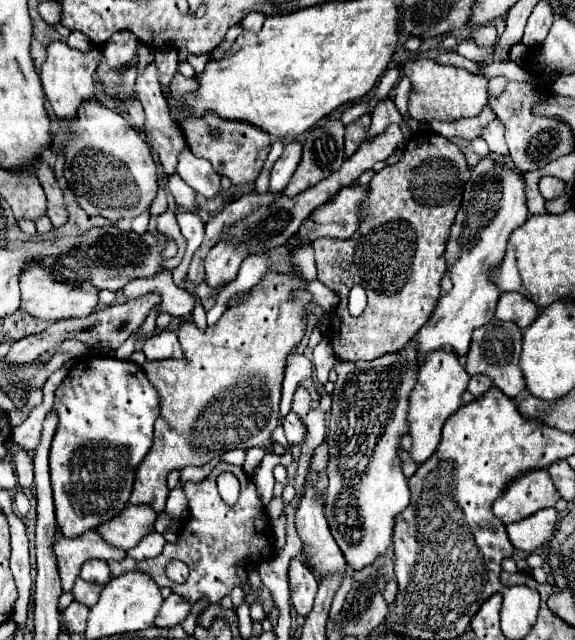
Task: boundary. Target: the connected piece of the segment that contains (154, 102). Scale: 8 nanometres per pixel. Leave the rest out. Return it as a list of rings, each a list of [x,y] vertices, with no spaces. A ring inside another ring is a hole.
[[[153,63],[137,75],[137,95],[139,95],[139,101],[141,101],[141,105],[145,109],[145,115],[147,115],[147,119],[145,119],[147,141],[153,147],[153,151],[157,153],[165,175],[171,175],[175,171],[175,167],[177,167],[177,157],[187,147],[187,143],[185,143],[185,137],[183,137],[181,129],[171,119],[171,111],[169,111],[167,101],[165,101],[165,97],[161,93],[161,87],[159,87],[159,81],[157,81],[157,69],[155,69]]]

